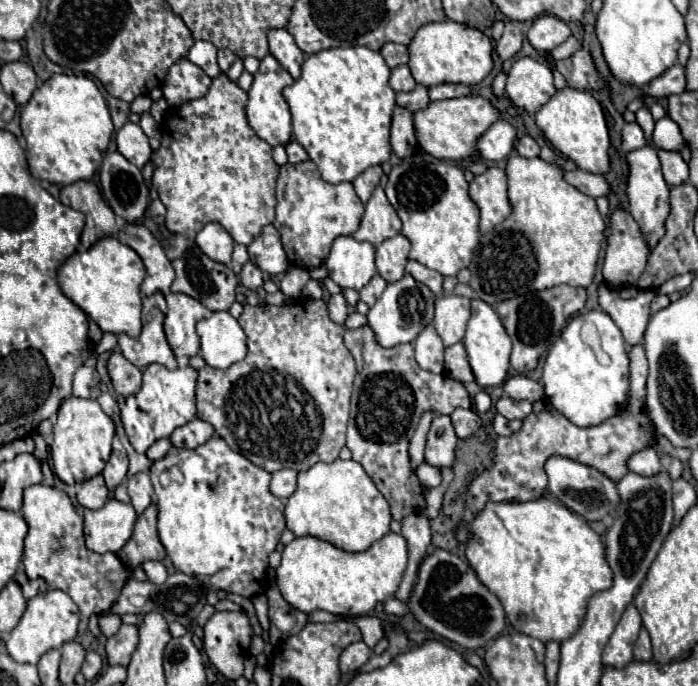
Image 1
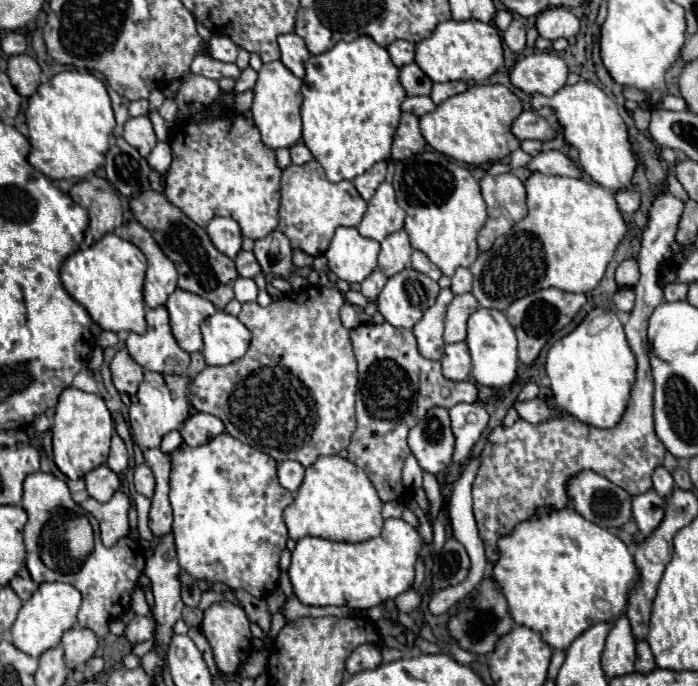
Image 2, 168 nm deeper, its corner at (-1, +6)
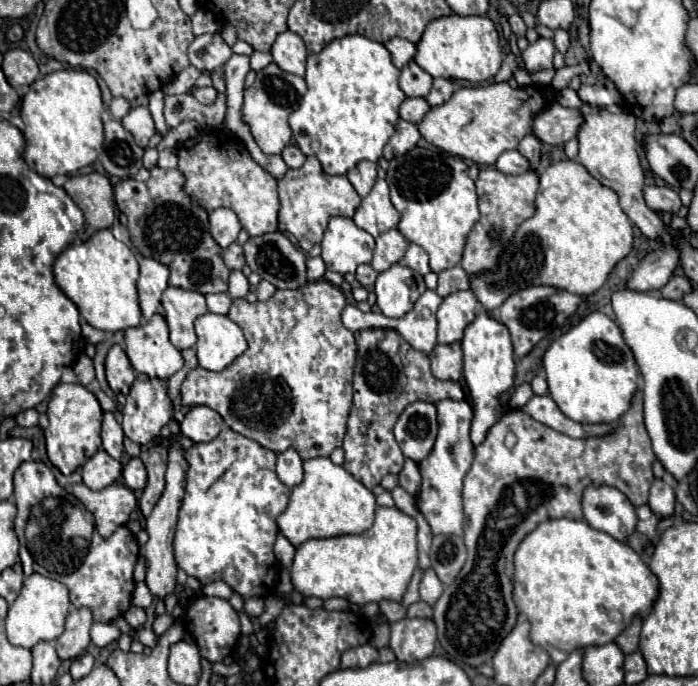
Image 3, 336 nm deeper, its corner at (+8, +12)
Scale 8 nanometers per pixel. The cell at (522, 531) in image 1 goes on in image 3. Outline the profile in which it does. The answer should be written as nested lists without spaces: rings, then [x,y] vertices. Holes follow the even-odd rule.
[[[547,520],[515,552],[515,602],[519,614],[531,622],[531,642],[545,648],[555,664],[561,664],[573,650],[615,642],[635,616],[645,618],[653,610],[657,596],[659,580],[643,558],[627,544],[591,528],[585,520]]]

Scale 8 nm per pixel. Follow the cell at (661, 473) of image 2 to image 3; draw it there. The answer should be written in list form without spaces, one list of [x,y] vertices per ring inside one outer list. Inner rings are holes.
[[[655,480],[651,484],[651,492],[649,492],[649,508],[661,516],[661,518],[669,518],[675,512],[675,492],[671,486],[667,486],[663,480]]]

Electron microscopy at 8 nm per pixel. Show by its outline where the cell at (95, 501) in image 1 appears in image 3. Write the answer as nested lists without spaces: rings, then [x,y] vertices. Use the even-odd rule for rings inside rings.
[[[99,450],[83,464],[83,484],[91,490],[103,490],[121,476],[119,460],[111,458],[105,450]]]

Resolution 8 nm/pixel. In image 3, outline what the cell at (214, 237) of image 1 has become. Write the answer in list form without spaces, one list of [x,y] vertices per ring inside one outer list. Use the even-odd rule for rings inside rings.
[[[217,208],[209,214],[209,224],[211,224],[211,234],[215,242],[221,248],[227,248],[237,240],[242,226],[237,214],[231,208]]]

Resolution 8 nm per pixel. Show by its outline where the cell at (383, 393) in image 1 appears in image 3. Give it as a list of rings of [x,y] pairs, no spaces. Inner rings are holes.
[[[361,330],[357,338],[357,366],[353,376],[353,408],[347,422],[347,434],[343,440],[345,464],[343,468],[369,490],[381,482],[385,474],[399,474],[403,468],[403,452],[395,444],[391,428],[399,418],[399,412],[415,400],[439,402],[445,398],[463,400],[463,388],[459,382],[437,380],[429,370],[429,356],[413,350],[395,330]]]

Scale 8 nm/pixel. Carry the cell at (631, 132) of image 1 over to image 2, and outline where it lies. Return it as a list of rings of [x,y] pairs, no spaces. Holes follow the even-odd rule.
[[[636,108],[632,112],[632,118],[634,118],[634,124],[638,130],[646,132],[646,128],[650,126],[650,110],[642,110],[642,108]]]

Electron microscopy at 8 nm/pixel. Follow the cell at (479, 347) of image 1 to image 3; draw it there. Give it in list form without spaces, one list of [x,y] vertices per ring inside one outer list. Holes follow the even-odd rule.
[[[485,312],[477,314],[477,318],[465,328],[465,336],[461,344],[463,344],[463,376],[475,410],[471,422],[471,440],[475,446],[479,446],[485,440],[489,428],[505,414],[499,396],[513,386],[513,378],[515,378],[513,346],[511,346],[509,330],[501,322],[489,318]]]

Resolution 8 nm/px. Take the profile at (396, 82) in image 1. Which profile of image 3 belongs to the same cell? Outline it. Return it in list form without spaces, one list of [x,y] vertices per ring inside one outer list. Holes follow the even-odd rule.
[[[409,62],[401,68],[399,84],[409,98],[425,98],[431,92],[433,76],[427,74],[423,68],[419,68],[415,62]]]

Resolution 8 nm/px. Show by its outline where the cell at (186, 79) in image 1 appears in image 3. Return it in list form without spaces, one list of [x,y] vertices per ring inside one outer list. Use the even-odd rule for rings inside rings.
[[[209,86],[209,88],[199,88],[199,90],[195,90],[193,96],[195,96],[201,104],[213,104],[215,98],[217,98],[217,90],[215,90],[213,86]]]

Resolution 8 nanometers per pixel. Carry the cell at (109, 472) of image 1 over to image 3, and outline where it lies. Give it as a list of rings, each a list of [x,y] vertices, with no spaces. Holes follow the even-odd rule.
[[[103,412],[103,428],[101,428],[101,438],[103,438],[103,450],[113,456],[119,458],[123,452],[123,430],[121,424],[117,422],[113,412]]]

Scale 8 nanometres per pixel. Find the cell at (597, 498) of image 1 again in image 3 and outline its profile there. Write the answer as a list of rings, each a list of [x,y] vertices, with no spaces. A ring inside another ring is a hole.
[[[587,488],[583,494],[583,516],[585,520],[601,530],[611,534],[615,540],[625,542],[637,524],[637,514],[627,496],[617,488]]]

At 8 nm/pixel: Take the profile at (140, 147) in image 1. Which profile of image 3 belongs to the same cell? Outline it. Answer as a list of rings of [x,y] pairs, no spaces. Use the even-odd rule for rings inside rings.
[[[137,106],[121,122],[133,134],[135,142],[141,148],[147,148],[149,138],[155,134],[155,122],[153,122],[153,116],[151,116],[149,108],[147,106]]]

